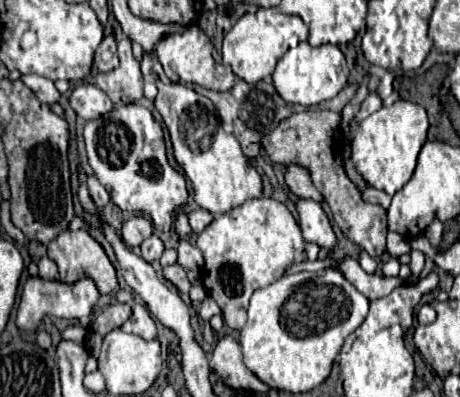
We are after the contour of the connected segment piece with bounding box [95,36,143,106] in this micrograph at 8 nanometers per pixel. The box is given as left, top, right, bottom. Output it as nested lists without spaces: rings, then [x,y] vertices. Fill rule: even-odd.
[[[123,36],[119,40],[119,68],[107,74],[97,74],[95,84],[111,98],[115,106],[131,104],[143,98],[143,76],[139,62],[133,58],[131,40]]]

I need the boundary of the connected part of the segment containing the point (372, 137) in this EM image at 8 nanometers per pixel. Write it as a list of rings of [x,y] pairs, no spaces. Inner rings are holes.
[[[397,100],[393,106],[383,106],[381,110],[373,112],[357,126],[351,140],[351,160],[357,172],[369,186],[385,190],[393,196],[411,180],[417,164],[417,154],[427,138],[427,128],[429,120],[425,108],[409,100]]]

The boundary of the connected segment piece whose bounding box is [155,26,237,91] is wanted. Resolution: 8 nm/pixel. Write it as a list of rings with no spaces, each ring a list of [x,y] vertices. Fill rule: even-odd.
[[[191,26],[183,34],[165,36],[155,46],[155,54],[165,68],[165,74],[171,80],[177,80],[181,84],[199,84],[203,88],[214,91],[229,91],[233,88],[237,77],[229,66],[218,64],[213,60],[211,50],[213,50],[213,44],[209,42],[207,34],[199,30],[199,26]]]

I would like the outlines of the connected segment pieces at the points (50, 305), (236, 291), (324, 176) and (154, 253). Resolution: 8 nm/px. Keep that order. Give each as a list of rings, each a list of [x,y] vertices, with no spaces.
[[[29,278],[21,292],[21,302],[17,308],[17,328],[33,332],[37,330],[43,316],[57,316],[57,318],[77,318],[83,326],[89,324],[89,314],[95,302],[99,300],[99,290],[95,288],[91,278],[81,278],[73,284],[65,284],[59,280],[43,280],[43,278]]]
[[[255,198],[247,200],[241,206],[233,208],[227,214],[217,216],[197,238],[197,248],[203,252],[203,270],[201,270],[201,282],[207,290],[207,294],[219,304],[223,310],[223,318],[229,328],[241,330],[245,320],[247,320],[247,308],[249,308],[249,298],[257,288],[265,288],[279,280],[285,270],[293,262],[305,260],[305,242],[301,238],[301,230],[291,216],[291,212],[277,200],[273,198]]]
[[[307,110],[293,114],[287,120],[281,120],[279,126],[261,138],[261,144],[275,164],[299,164],[311,178],[313,186],[323,194],[325,202],[333,212],[333,220],[341,232],[357,246],[361,246],[371,258],[381,258],[385,254],[385,236],[387,236],[387,214],[381,206],[369,204],[361,198],[361,190],[347,178],[343,168],[343,134],[341,134],[341,116],[331,110]]]
[[[151,234],[147,240],[143,240],[141,244],[141,256],[147,260],[147,262],[153,262],[153,260],[159,260],[163,254],[163,242]]]

